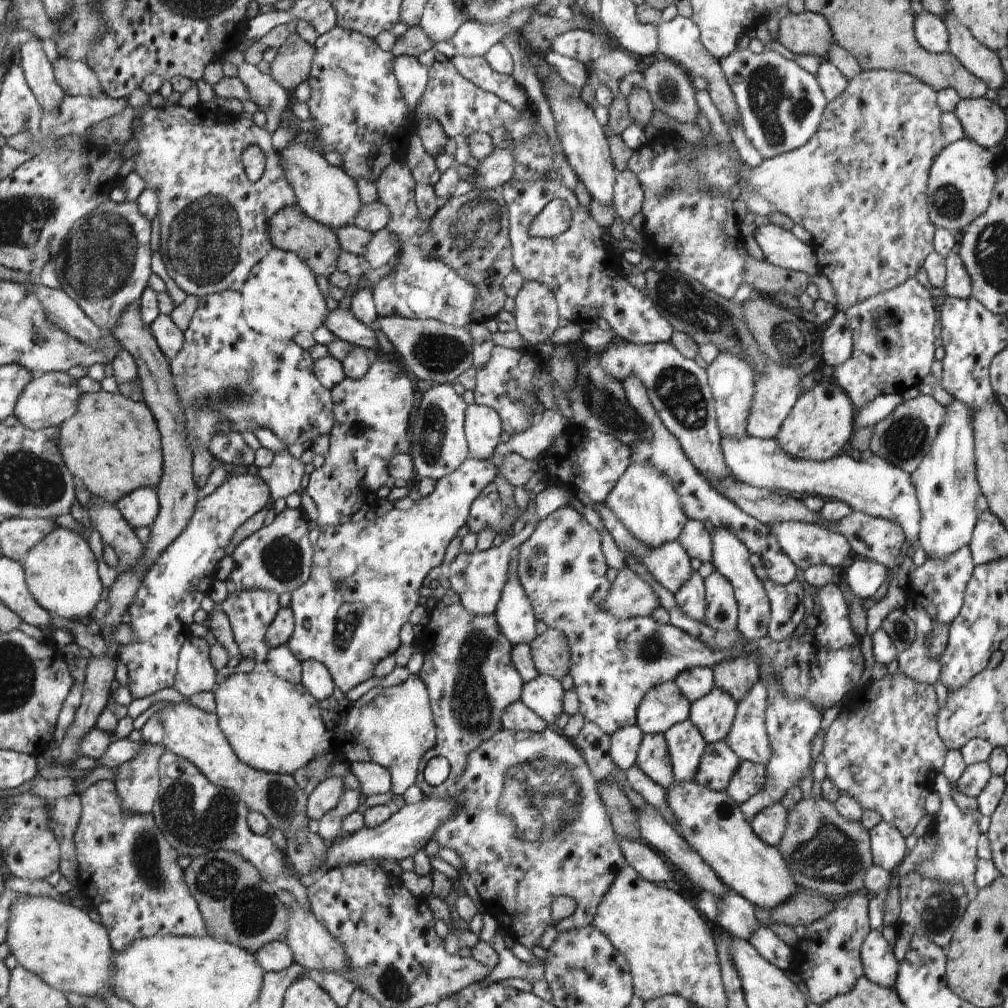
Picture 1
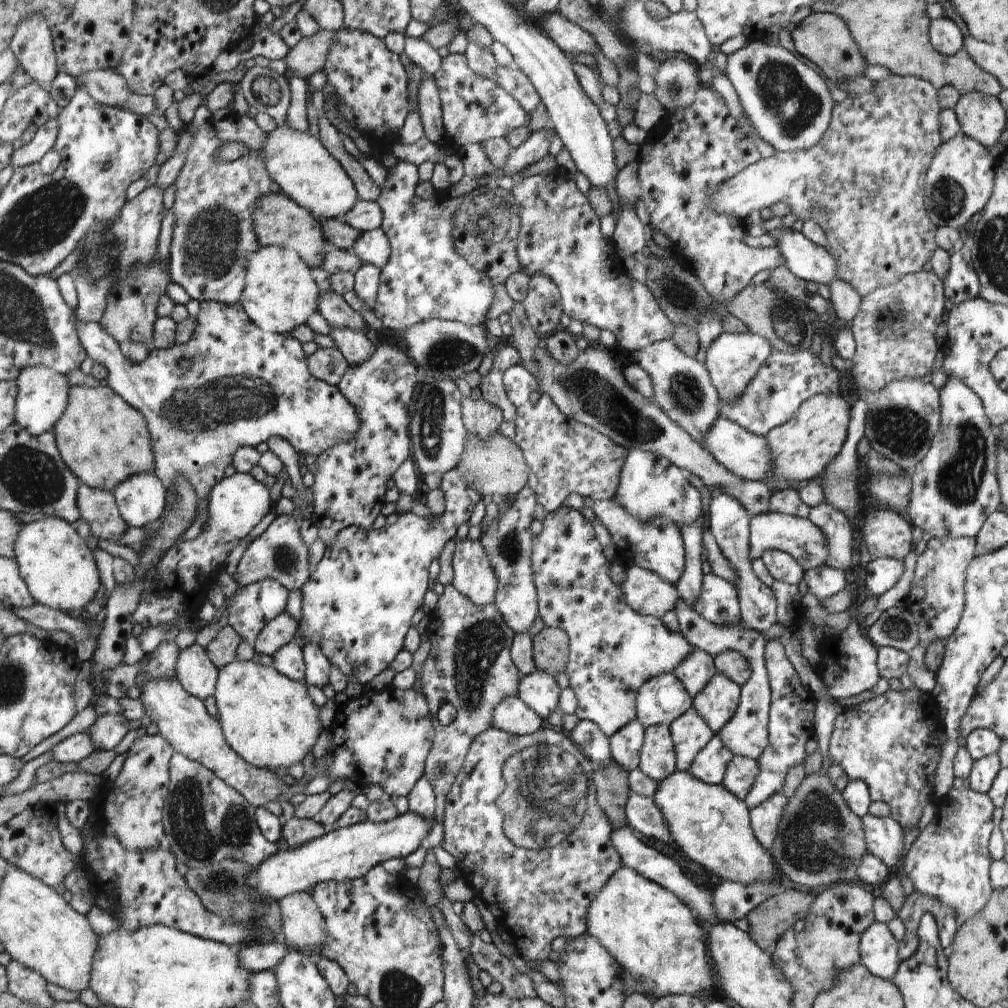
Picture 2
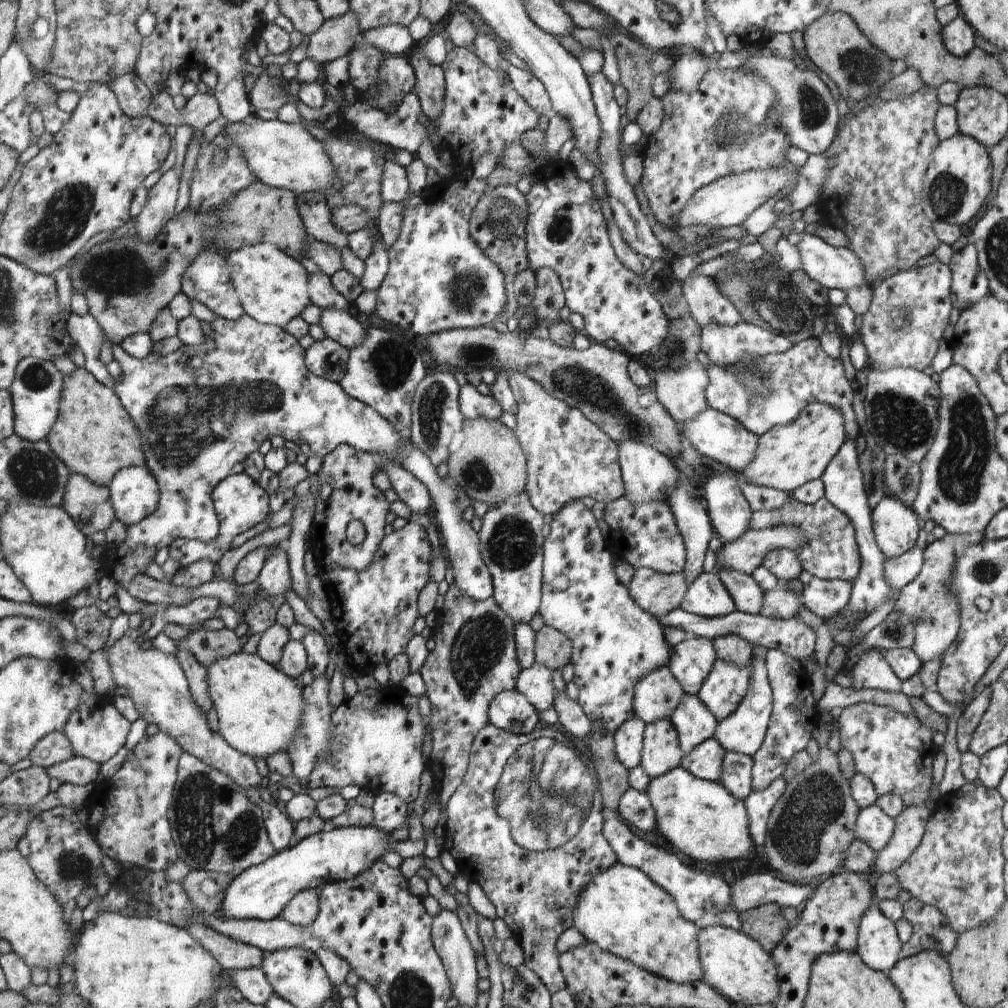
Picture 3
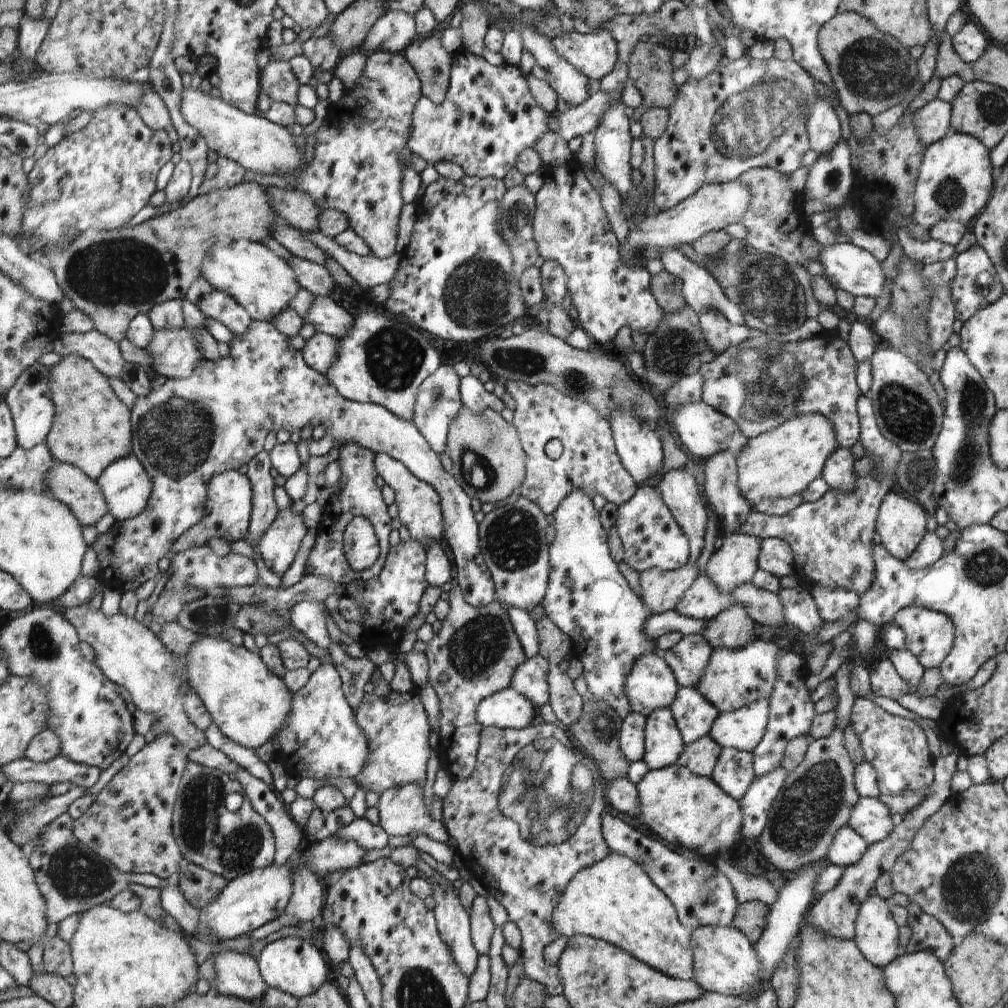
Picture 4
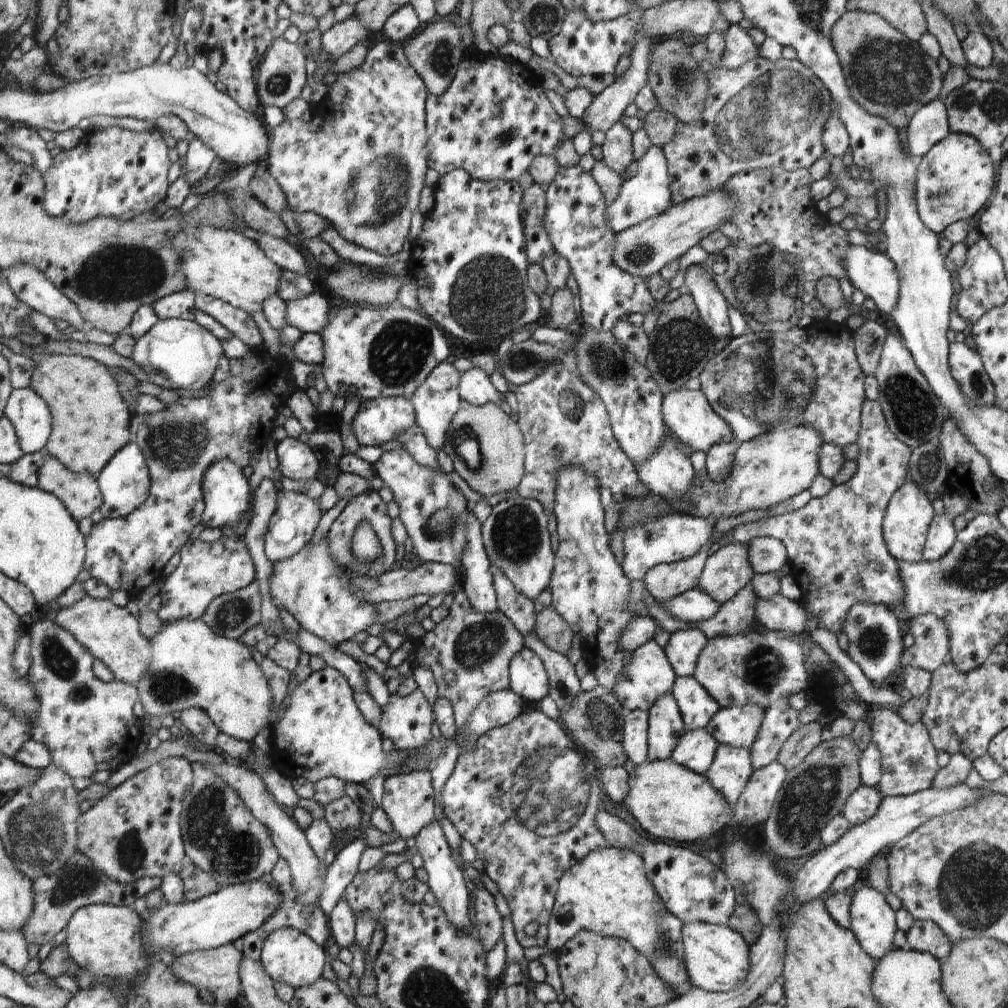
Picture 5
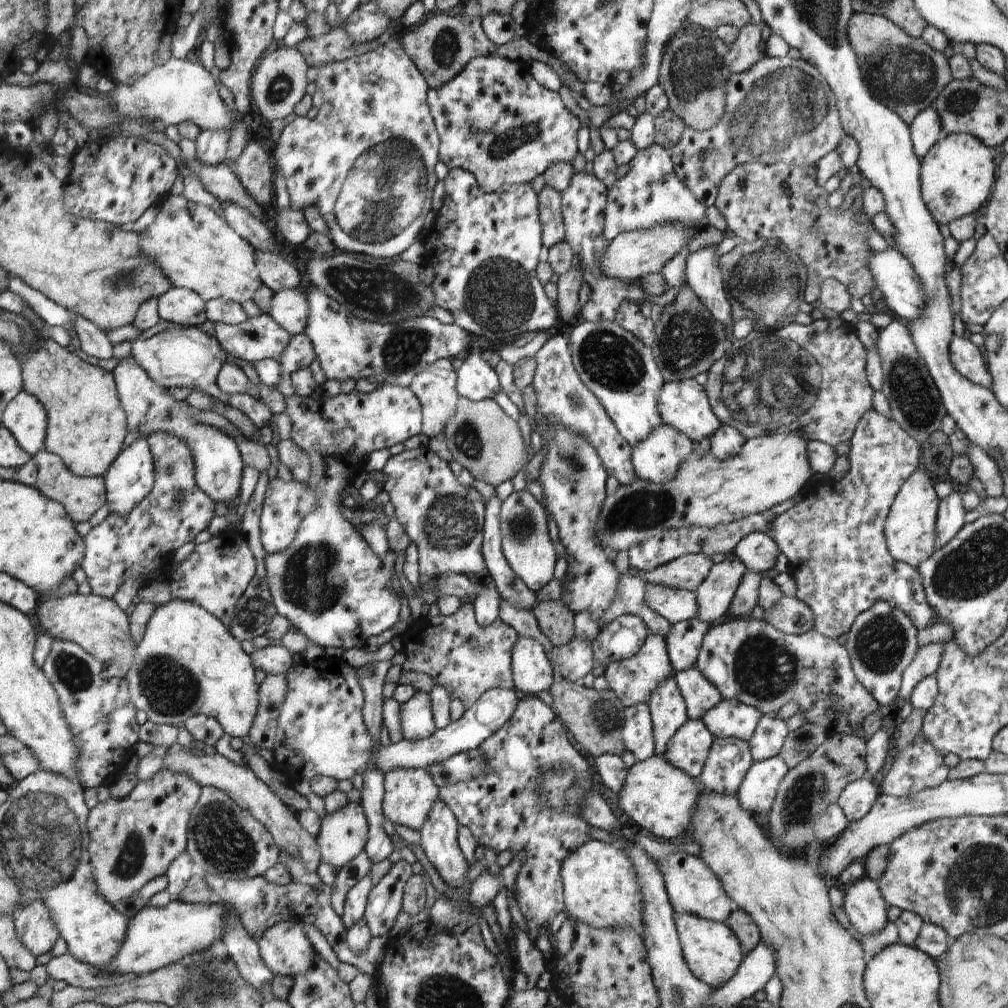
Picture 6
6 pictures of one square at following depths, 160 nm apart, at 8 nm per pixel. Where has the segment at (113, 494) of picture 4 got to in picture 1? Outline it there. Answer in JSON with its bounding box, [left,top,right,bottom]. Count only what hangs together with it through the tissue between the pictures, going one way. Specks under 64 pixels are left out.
[114,487,159,528]

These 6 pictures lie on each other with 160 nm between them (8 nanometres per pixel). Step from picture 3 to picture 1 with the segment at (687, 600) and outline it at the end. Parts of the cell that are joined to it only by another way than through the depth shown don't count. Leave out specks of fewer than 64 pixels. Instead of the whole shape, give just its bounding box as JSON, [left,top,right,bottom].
[705,571,738,631]

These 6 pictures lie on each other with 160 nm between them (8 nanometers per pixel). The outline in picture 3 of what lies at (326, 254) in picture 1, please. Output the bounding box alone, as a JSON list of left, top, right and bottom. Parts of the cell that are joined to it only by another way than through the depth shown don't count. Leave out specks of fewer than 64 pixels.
[69,180,310,345]

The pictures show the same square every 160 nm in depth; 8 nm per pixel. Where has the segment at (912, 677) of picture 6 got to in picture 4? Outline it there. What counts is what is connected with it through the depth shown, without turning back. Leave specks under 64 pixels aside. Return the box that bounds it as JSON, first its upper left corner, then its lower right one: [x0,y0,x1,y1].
[894,606,955,670]

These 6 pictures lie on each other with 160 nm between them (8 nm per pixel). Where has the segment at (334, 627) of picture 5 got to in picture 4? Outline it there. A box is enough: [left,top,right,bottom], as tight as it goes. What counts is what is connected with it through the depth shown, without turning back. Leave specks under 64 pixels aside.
[288,600,331,650]

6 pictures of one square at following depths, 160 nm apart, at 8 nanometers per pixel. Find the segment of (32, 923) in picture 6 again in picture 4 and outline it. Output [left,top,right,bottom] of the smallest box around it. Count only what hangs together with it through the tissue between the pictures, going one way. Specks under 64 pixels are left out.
[31,813,164,924]

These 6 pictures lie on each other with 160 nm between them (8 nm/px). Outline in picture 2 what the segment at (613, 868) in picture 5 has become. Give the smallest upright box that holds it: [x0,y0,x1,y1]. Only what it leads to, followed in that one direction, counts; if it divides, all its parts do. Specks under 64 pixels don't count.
[586,866,714,1000]

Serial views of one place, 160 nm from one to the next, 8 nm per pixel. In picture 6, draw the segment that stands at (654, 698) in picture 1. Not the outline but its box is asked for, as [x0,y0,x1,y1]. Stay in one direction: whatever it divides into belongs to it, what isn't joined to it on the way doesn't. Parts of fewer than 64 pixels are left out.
[604,631,674,708]

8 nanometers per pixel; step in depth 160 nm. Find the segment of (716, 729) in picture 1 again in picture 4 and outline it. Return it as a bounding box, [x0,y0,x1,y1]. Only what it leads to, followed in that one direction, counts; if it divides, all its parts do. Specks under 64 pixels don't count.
[696,637,788,713]

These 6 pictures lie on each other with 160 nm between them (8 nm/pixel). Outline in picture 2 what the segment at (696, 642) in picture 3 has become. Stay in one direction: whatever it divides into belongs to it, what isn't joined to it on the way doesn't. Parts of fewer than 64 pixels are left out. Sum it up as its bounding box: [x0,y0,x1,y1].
[674,649,717,699]

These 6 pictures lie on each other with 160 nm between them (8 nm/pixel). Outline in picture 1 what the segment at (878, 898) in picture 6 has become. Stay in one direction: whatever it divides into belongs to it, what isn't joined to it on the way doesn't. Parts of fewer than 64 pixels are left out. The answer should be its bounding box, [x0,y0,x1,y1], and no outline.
[861,929,899,989]

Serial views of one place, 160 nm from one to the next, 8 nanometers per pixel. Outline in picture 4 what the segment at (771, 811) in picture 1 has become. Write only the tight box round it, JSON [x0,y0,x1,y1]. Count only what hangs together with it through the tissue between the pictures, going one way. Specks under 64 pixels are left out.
[739,767,788,838]

